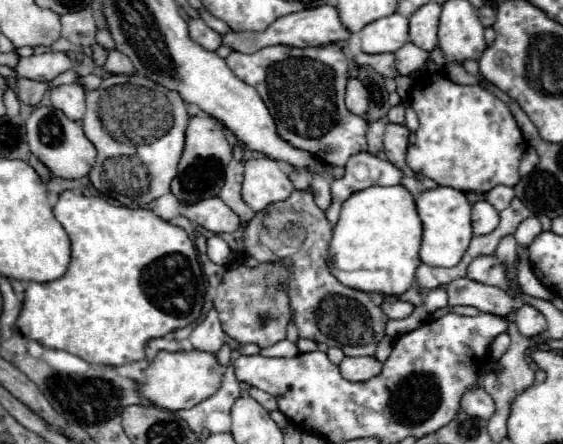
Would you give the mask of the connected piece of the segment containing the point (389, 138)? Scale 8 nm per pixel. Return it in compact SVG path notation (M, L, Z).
M387 124L385 128L385 154L391 164L395 164L401 172L411 174L411 170L405 164L405 152L409 144L409 130L401 124Z

